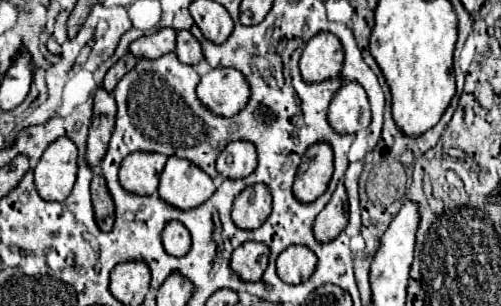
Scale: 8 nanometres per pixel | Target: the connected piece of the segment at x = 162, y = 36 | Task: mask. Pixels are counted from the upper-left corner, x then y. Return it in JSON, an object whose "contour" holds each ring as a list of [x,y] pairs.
{"contour":[[[159,29],[153,35],[145,35],[129,45],[129,53],[137,59],[159,59],[165,53],[175,49],[175,31],[173,29]]]}

